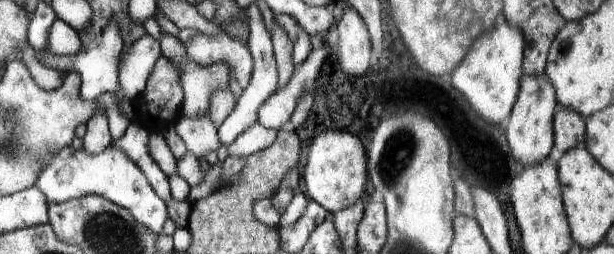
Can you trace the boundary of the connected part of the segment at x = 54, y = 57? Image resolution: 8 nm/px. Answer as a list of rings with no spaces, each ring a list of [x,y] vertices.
[[[111,19],[101,34],[97,35],[81,52],[75,54],[55,54],[44,51],[35,54],[36,60],[41,61],[44,65],[51,67],[59,72],[76,72],[80,78],[78,94],[81,99],[87,102],[93,102],[103,93],[117,95],[120,92],[118,81],[119,57],[124,50],[124,40],[120,31],[120,24]]]

